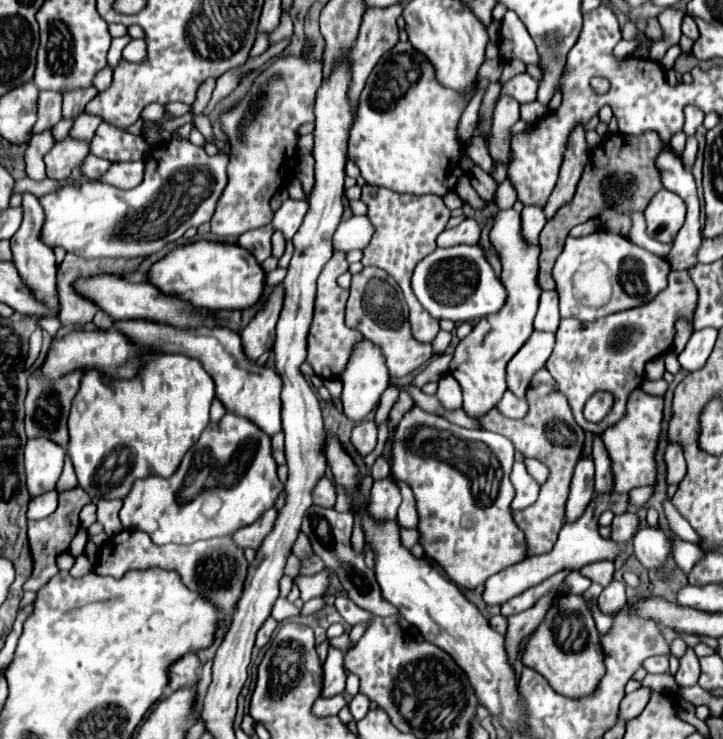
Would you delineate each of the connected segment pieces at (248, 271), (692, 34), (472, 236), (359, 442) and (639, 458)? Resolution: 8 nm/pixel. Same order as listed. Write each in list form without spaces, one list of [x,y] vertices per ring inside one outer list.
[[[198,240],[178,246],[150,268],[148,282],[166,294],[180,296],[194,306],[210,310],[244,310],[254,306],[266,286],[266,272],[256,258],[238,244],[218,240]]]
[[[686,16],[684,18],[684,22],[682,22],[682,34],[688,36],[690,40],[698,40],[700,32],[698,32],[698,26],[696,26],[696,22],[694,22],[692,16]]]
[[[466,218],[456,228],[444,230],[438,236],[438,246],[450,248],[450,246],[458,246],[458,244],[478,244],[478,238],[480,238],[480,226],[476,224],[476,220]]]
[[[374,418],[362,420],[362,422],[356,424],[354,430],[352,430],[352,444],[354,444],[354,448],[356,448],[362,456],[368,456],[368,454],[374,450],[374,446],[376,446],[376,434],[378,434],[376,420],[374,420]]]
[[[636,388],[628,396],[628,408],[626,408],[624,420],[618,420],[618,424],[602,432],[602,440],[606,444],[606,450],[612,462],[612,492],[614,494],[656,484],[658,462],[654,456],[658,450],[660,434],[662,434],[662,420],[664,420],[664,398],[646,394],[644,390]]]

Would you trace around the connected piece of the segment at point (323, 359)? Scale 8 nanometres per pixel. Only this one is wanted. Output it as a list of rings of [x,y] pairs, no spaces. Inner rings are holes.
[[[334,252],[334,256],[324,266],[318,278],[318,292],[316,292],[316,306],[314,306],[314,320],[308,334],[308,362],[314,368],[316,376],[322,378],[336,378],[344,372],[344,364],[348,364],[348,356],[352,356],[352,344],[358,340],[358,332],[344,324],[344,306],[348,300],[348,292],[338,286],[338,276],[348,272],[346,252]]]

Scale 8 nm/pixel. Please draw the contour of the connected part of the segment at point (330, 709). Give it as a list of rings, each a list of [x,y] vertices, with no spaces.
[[[342,694],[338,696],[330,696],[330,698],[318,698],[312,706],[312,712],[316,716],[336,716],[342,708],[346,706],[346,698]]]

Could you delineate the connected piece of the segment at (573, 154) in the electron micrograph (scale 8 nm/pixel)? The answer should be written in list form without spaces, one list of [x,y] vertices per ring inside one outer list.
[[[578,126],[576,132],[570,134],[568,152],[564,154],[558,184],[556,184],[554,192],[550,194],[548,204],[544,206],[546,220],[550,220],[560,206],[564,206],[564,204],[568,204],[568,200],[572,200],[572,196],[576,192],[576,184],[582,176],[586,162],[588,162],[588,150],[586,150],[586,140],[584,140],[584,128]]]

